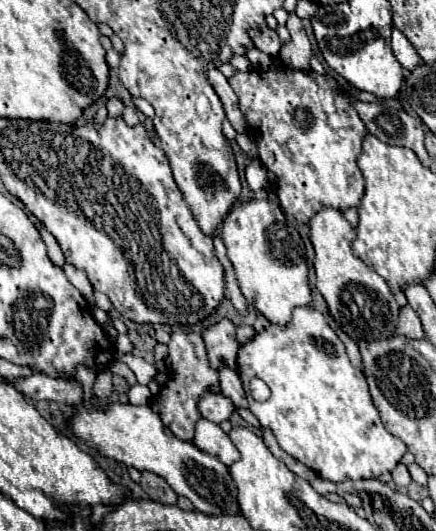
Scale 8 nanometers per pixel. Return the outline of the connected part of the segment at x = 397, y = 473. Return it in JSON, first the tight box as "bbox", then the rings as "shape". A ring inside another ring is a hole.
{"bbox":[391,464,411,486],"shape":[[[397,464],[397,468],[391,472],[391,476],[393,476],[393,482],[397,486],[409,486],[411,484],[411,476],[407,472],[407,466],[403,466],[403,464]]]}

